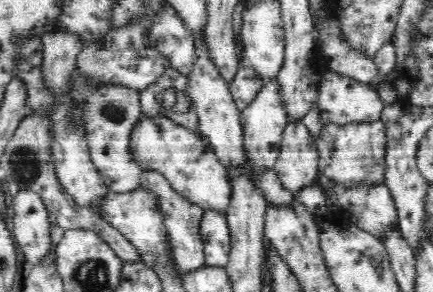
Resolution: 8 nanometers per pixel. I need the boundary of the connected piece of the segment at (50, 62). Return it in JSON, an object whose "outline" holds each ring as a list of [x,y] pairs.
{"outline":[[[56,29],[42,35],[44,42],[44,74],[54,92],[66,93],[68,76],[75,71],[78,57],[92,43],[74,31]]]}

